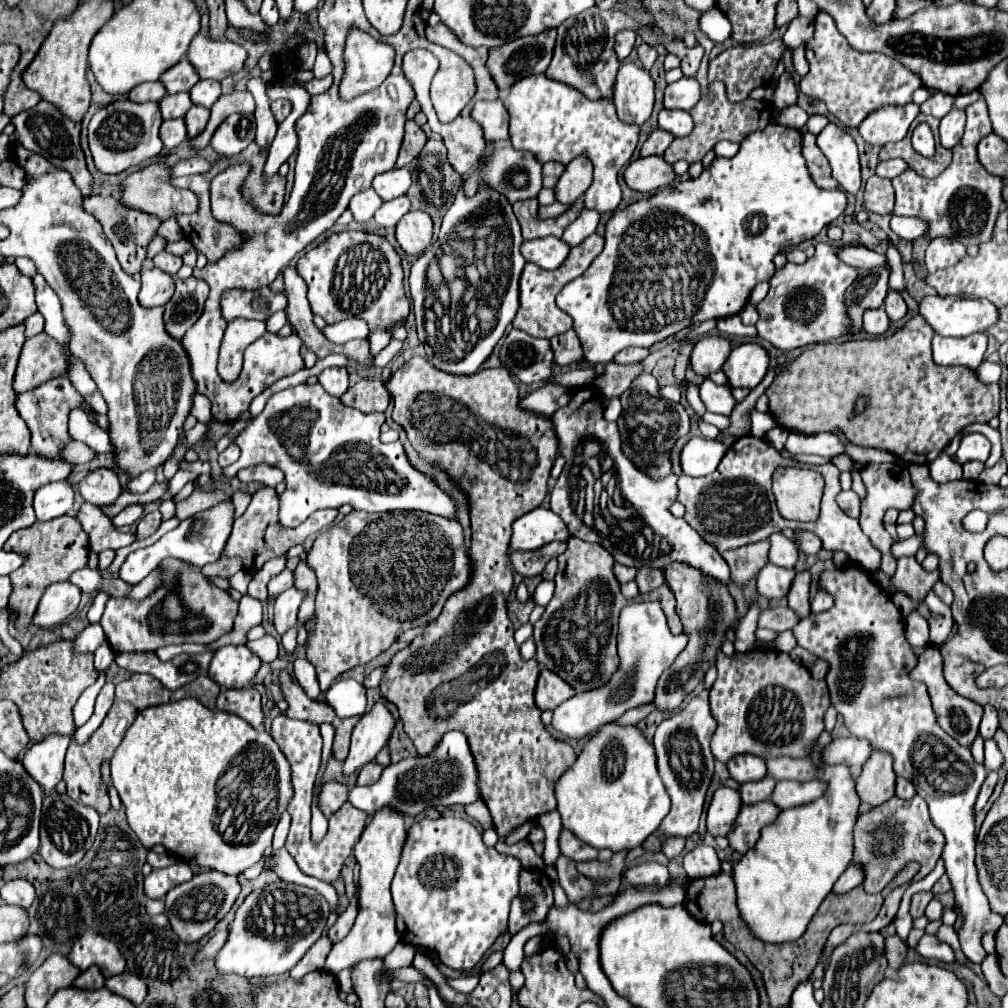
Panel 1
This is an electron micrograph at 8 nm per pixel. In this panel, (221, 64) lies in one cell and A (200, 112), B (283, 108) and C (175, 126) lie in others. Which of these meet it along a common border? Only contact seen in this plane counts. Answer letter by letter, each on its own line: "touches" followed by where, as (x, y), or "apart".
A: apart
B: apart
C: apart

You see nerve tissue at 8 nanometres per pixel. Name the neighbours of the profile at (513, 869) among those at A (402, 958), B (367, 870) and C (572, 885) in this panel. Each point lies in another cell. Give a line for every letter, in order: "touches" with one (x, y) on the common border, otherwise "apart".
A: touches (408, 943)
B: touches (390, 888)
C: apart

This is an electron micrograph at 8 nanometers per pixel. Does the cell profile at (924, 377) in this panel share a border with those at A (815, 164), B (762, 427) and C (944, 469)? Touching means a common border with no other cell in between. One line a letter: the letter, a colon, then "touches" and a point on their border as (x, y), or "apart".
A: apart
B: touches (774, 419)
C: touches (936, 457)

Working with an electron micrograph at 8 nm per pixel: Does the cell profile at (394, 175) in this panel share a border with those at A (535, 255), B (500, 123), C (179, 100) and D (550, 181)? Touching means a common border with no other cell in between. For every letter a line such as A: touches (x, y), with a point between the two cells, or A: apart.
A: apart
B: apart
C: apart
D: apart

